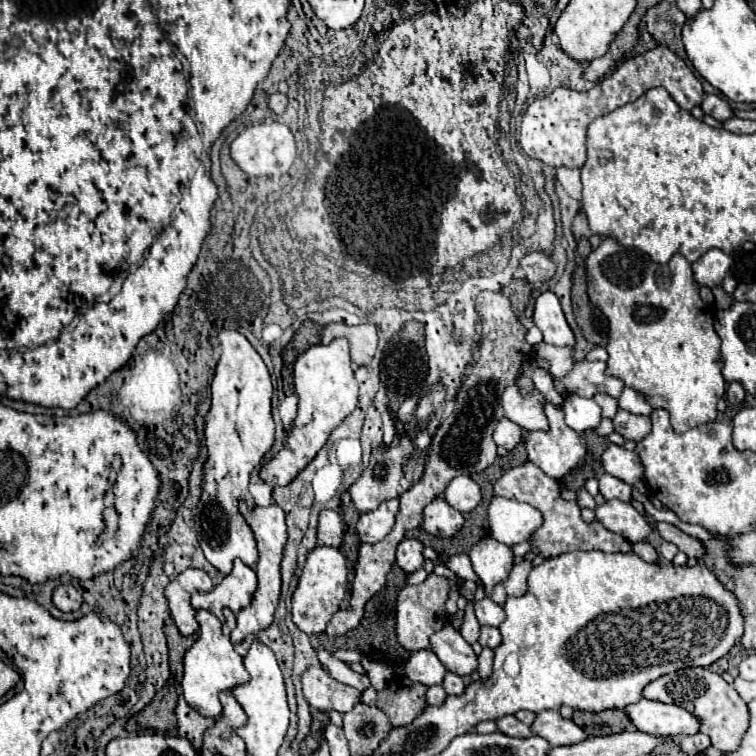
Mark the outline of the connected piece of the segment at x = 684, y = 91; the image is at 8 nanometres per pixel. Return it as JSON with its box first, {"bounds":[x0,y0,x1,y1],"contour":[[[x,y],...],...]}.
{"bounds":[520,47,704,169],"contour":[[[654,47],[642,55],[622,59],[614,73],[606,75],[606,79],[598,81],[590,91],[580,93],[568,87],[556,87],[552,93],[536,97],[522,115],[520,147],[528,157],[540,159],[550,167],[580,169],[586,161],[586,127],[596,117],[602,117],[616,107],[638,99],[652,87],[664,87],[670,97],[686,111],[700,105],[704,95],[700,81],[682,59],[678,59],[668,47]]]}

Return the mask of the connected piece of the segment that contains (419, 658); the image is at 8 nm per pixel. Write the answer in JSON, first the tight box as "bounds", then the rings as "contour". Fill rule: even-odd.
{"bounds":[404,649,446,687],"contour":[[[424,649],[424,651],[416,651],[410,655],[410,659],[404,665],[404,673],[408,679],[430,687],[430,685],[442,683],[446,667],[438,661],[438,657],[432,651]]]}

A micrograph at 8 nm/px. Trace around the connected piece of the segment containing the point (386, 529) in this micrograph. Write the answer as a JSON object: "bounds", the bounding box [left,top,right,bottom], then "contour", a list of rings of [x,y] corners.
{"bounds":[356,499,398,543],"contour":[[[398,499],[384,501],[378,509],[360,513],[360,517],[356,521],[356,533],[358,533],[360,541],[362,543],[382,541],[390,533],[396,513],[398,513]]]}

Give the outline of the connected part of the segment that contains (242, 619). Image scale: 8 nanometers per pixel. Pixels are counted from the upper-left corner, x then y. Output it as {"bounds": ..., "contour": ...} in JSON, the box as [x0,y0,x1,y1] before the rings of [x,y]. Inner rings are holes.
{"bounds":[230,505,286,643],"contour":[[[268,505],[268,507],[254,507],[244,511],[244,519],[250,525],[250,529],[256,535],[258,543],[258,561],[256,561],[256,575],[258,575],[258,587],[254,593],[254,599],[250,607],[244,607],[236,615],[236,627],[230,633],[232,643],[240,643],[246,635],[256,633],[262,627],[268,627],[274,619],[274,611],[278,605],[278,595],[280,595],[280,559],[282,559],[282,549],[286,545],[286,523],[284,523],[284,511],[278,505]]]}

